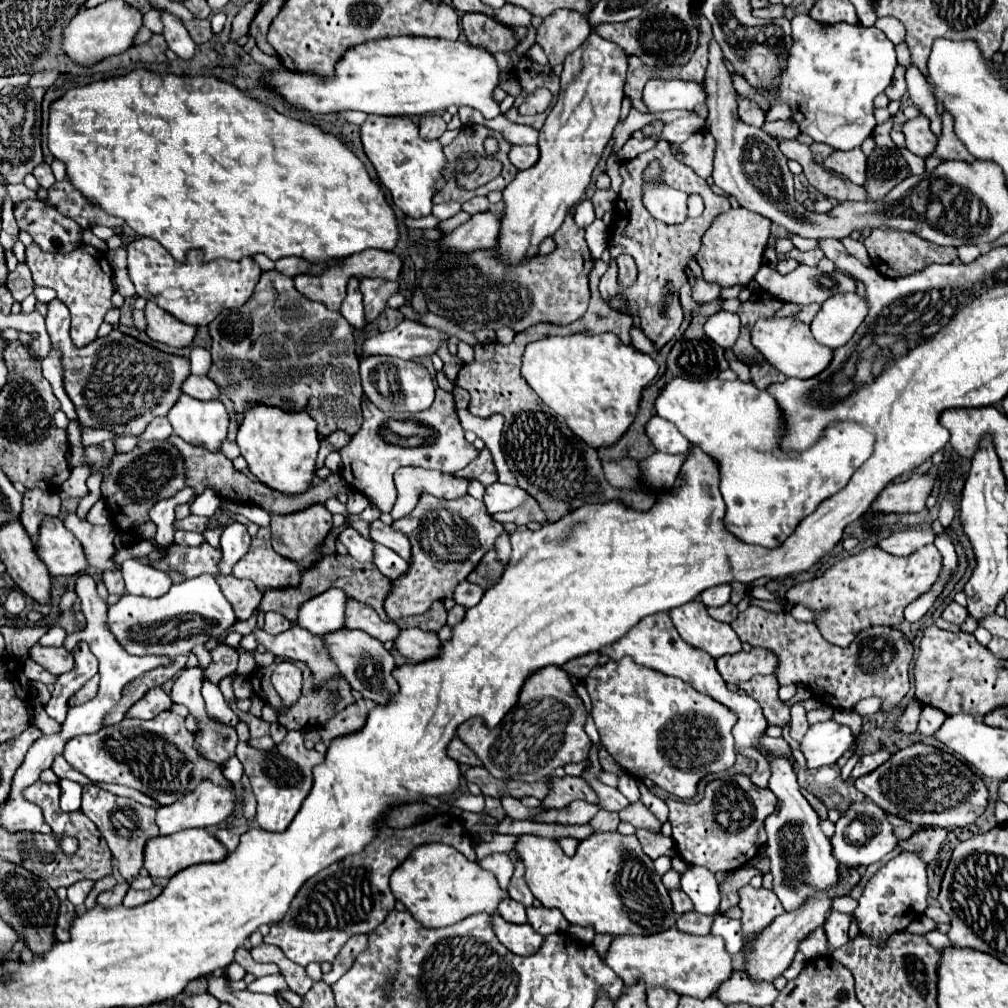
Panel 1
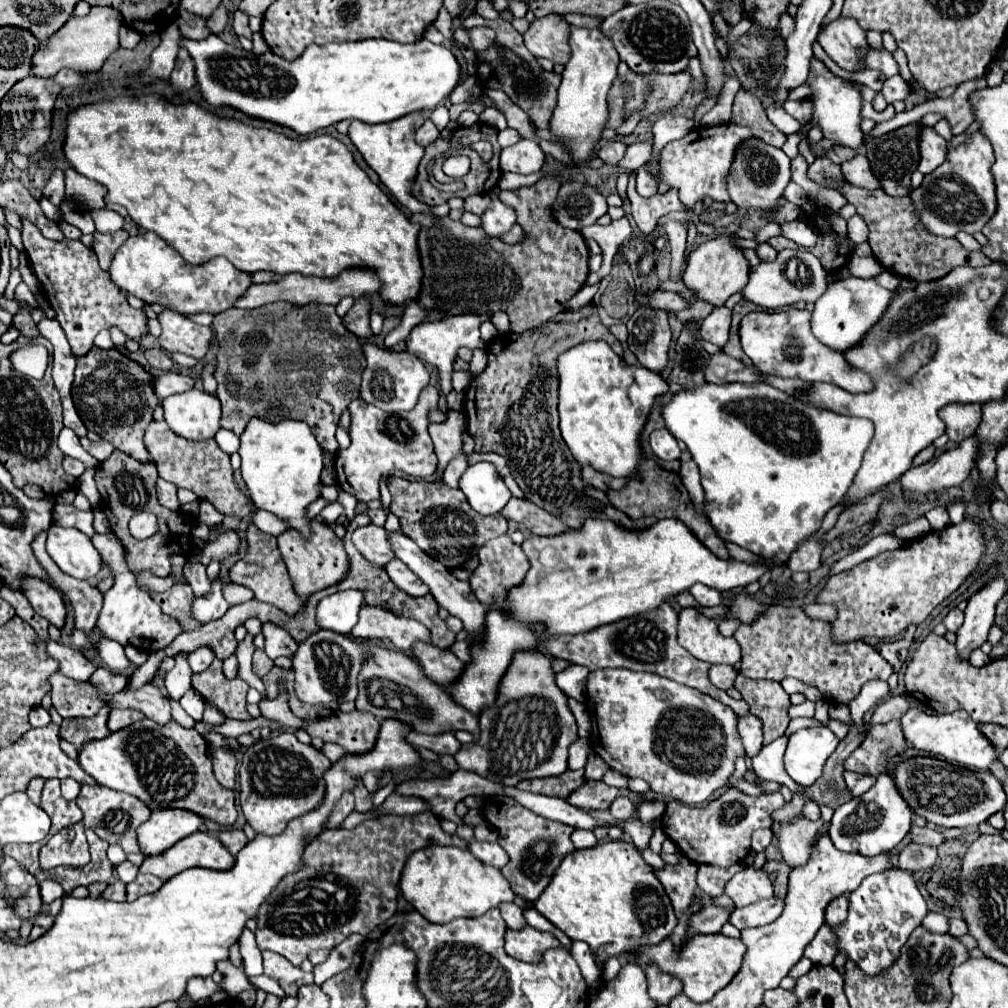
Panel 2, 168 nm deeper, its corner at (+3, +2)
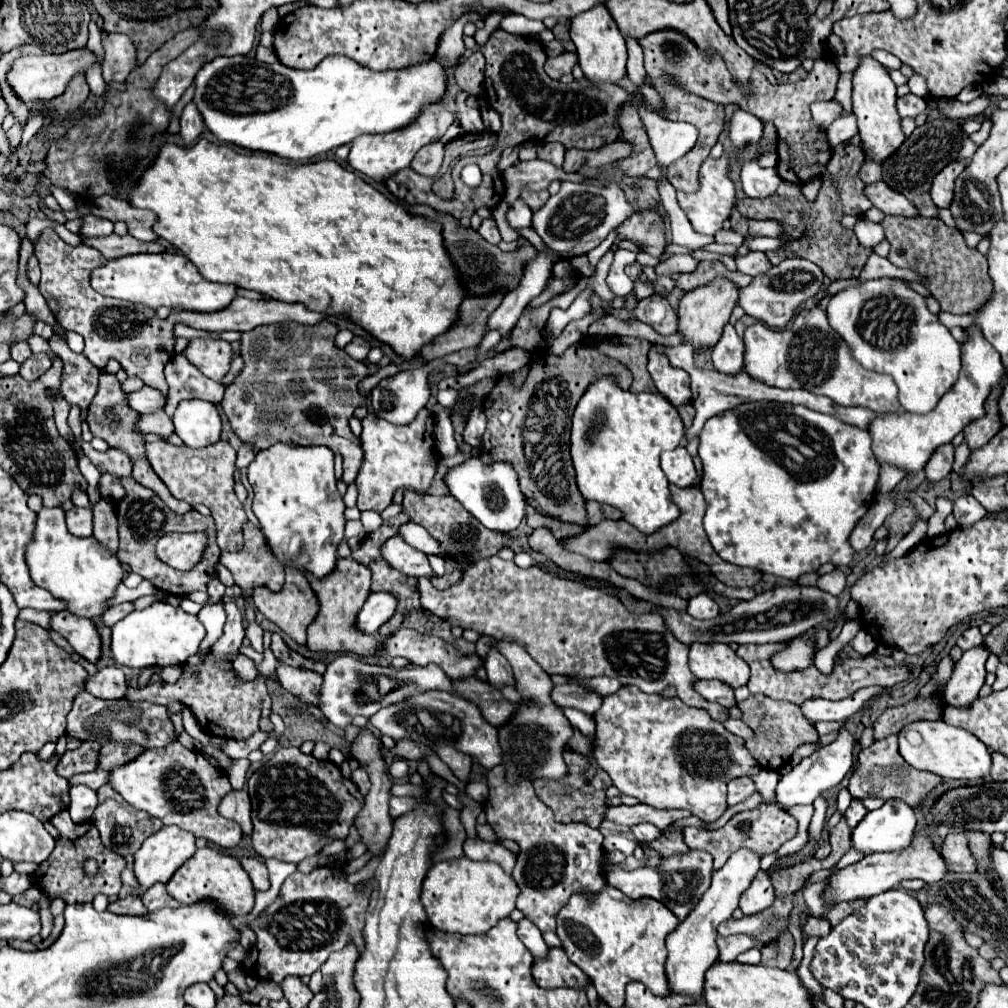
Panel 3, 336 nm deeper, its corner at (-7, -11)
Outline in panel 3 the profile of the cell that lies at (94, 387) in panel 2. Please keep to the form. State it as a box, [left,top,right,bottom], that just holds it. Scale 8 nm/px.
[87,372,191,516]

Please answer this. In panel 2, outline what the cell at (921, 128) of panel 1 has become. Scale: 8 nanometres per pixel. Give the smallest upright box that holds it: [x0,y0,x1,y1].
[919,127,947,175]

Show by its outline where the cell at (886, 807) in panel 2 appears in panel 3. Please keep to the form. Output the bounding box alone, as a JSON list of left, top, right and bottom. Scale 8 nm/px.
[851,798,917,854]

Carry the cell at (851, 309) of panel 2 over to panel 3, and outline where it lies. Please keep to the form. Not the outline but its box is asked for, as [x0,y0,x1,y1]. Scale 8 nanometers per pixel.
[827,278,961,414]

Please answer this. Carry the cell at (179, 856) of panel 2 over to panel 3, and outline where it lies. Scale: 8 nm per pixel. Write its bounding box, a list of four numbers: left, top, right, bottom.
[167,848,253,916]

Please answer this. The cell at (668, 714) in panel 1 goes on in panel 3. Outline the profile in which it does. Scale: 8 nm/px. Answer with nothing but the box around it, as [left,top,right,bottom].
[593,686,761,822]

